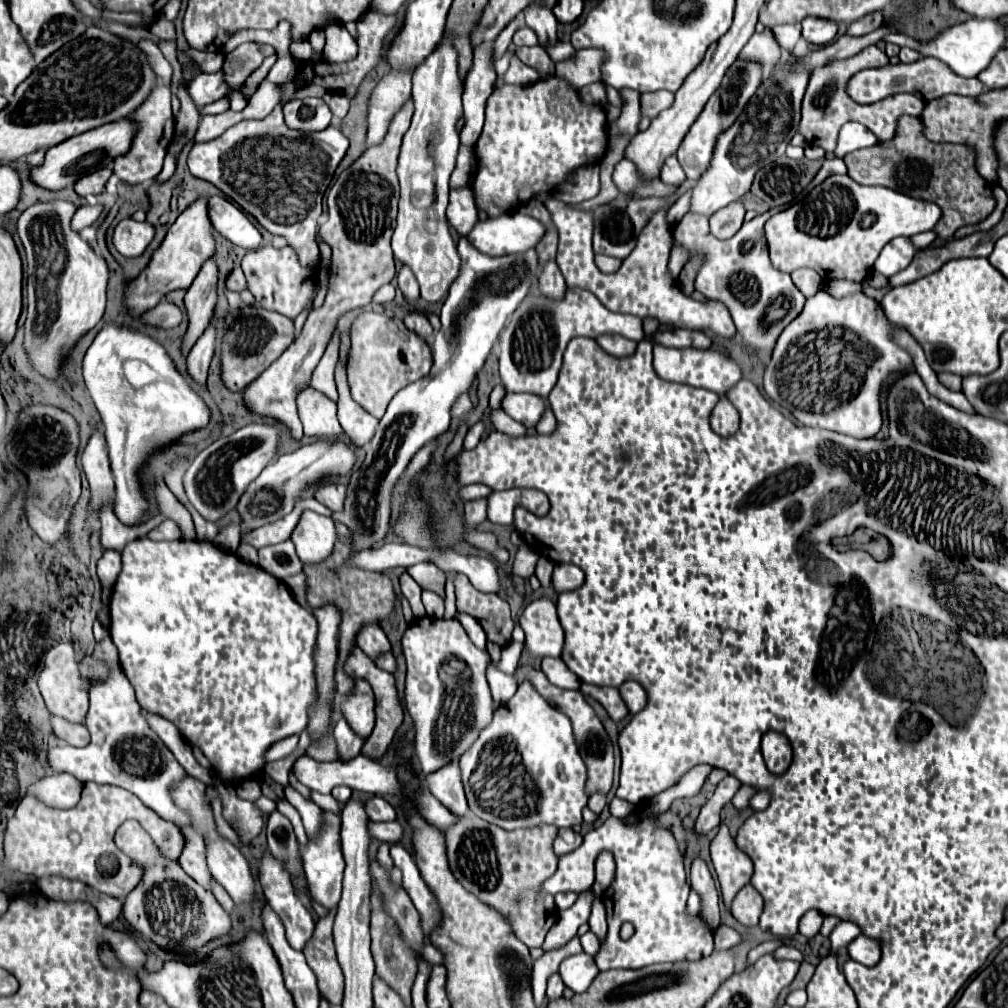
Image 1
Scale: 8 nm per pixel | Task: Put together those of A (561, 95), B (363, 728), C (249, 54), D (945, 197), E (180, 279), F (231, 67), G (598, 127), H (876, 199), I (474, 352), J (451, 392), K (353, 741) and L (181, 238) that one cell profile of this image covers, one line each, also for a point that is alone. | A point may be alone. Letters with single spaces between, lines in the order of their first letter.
A G
B
C F
D
E L
H
I J
K

